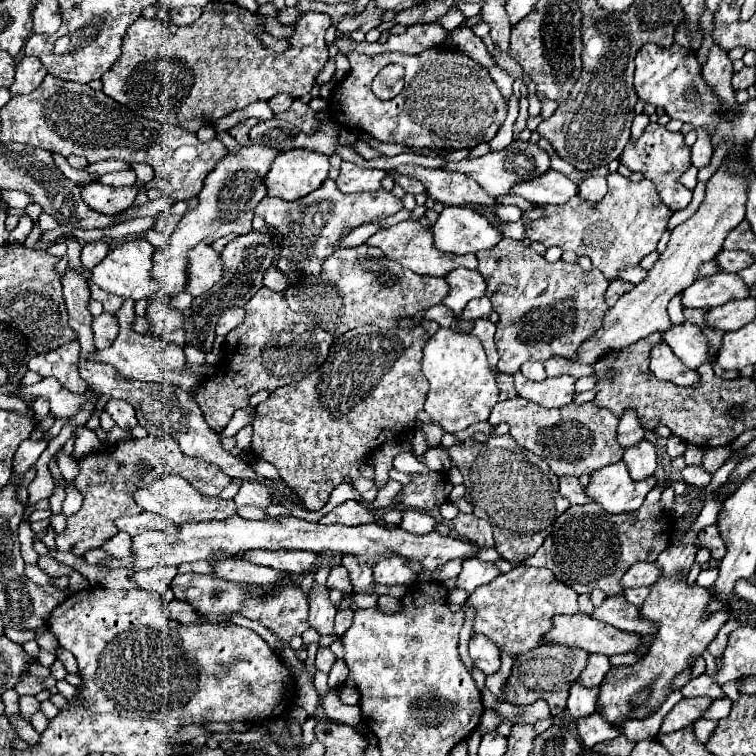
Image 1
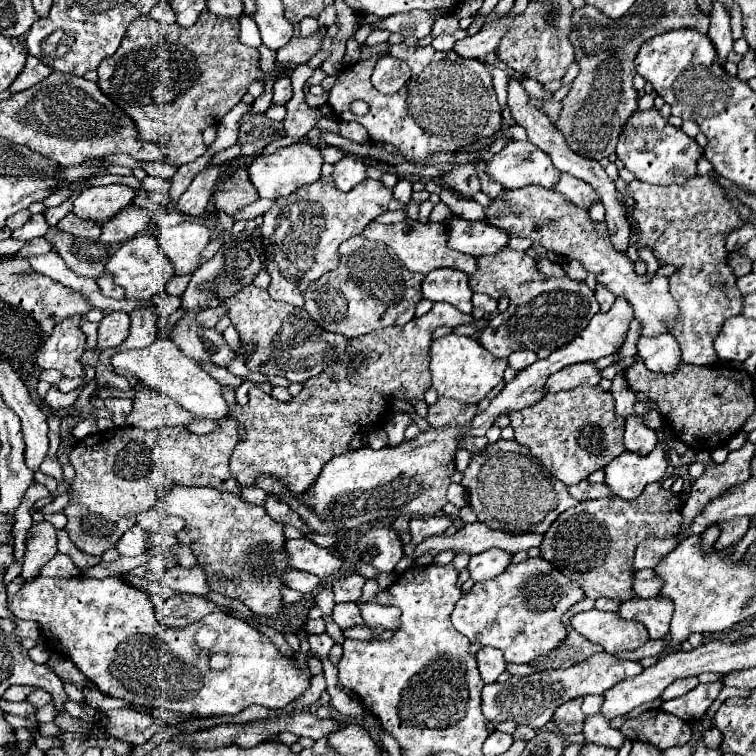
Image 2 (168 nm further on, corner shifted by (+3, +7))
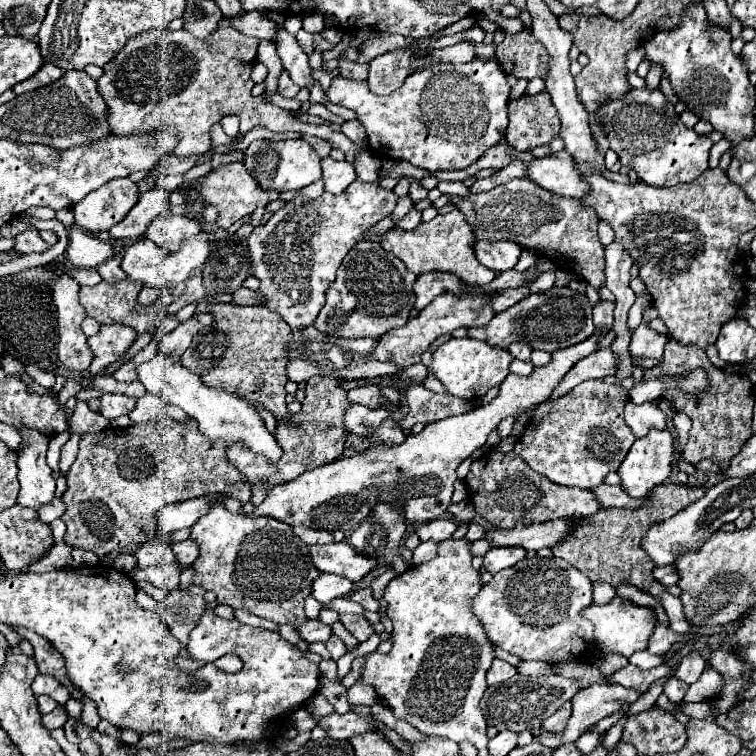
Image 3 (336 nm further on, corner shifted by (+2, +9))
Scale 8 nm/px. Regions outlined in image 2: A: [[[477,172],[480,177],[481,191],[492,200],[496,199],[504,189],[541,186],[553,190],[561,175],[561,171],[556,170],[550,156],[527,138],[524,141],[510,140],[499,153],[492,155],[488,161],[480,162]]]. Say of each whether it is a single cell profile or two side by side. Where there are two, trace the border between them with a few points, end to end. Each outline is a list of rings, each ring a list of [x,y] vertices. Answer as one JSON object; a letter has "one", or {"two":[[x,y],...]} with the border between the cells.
{"A":{"two":[[483,161],[485,173],[504,188]]}}

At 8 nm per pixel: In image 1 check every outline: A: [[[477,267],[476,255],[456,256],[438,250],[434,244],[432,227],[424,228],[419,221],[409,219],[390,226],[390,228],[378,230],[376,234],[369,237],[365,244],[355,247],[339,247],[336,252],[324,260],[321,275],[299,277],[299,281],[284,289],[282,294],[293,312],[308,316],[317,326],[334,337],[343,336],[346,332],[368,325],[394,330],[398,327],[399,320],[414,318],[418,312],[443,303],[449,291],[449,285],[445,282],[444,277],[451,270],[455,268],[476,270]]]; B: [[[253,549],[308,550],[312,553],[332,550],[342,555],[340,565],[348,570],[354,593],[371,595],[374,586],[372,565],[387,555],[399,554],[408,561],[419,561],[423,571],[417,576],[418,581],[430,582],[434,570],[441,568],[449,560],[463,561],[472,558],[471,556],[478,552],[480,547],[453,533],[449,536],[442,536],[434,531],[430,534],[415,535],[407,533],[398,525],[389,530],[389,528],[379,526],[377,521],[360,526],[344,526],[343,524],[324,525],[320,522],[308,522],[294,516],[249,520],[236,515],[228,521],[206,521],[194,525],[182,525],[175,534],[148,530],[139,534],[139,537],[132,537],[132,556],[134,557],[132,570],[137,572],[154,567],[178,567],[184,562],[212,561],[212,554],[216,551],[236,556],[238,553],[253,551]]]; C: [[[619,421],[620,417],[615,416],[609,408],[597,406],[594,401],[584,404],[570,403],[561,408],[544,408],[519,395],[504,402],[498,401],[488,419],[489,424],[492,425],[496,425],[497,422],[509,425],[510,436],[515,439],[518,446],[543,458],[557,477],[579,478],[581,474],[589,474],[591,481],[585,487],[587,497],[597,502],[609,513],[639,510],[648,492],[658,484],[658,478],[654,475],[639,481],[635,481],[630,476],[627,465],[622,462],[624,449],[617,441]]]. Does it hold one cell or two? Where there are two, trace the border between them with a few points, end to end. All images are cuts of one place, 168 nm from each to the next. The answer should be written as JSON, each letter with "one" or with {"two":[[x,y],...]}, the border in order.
{"A":{"two":[[366,244],[375,245],[387,257],[395,259],[417,274],[443,277]]},"B":{"two":[[342,555],[350,553],[359,561],[366,561],[371,565]]},"C":{"two":[[621,461],[619,460],[597,469],[590,475]]}}

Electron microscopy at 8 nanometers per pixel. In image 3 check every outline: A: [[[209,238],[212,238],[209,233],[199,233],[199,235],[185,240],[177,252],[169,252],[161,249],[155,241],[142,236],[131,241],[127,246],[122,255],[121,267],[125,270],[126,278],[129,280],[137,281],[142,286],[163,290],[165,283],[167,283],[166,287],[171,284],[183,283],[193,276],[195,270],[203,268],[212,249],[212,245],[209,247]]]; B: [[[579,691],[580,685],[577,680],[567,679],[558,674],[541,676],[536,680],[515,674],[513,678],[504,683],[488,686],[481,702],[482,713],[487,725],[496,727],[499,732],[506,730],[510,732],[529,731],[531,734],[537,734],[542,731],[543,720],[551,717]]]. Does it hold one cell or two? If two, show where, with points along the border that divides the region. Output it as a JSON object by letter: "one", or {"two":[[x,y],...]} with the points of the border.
{"A":"one","B":"one"}

